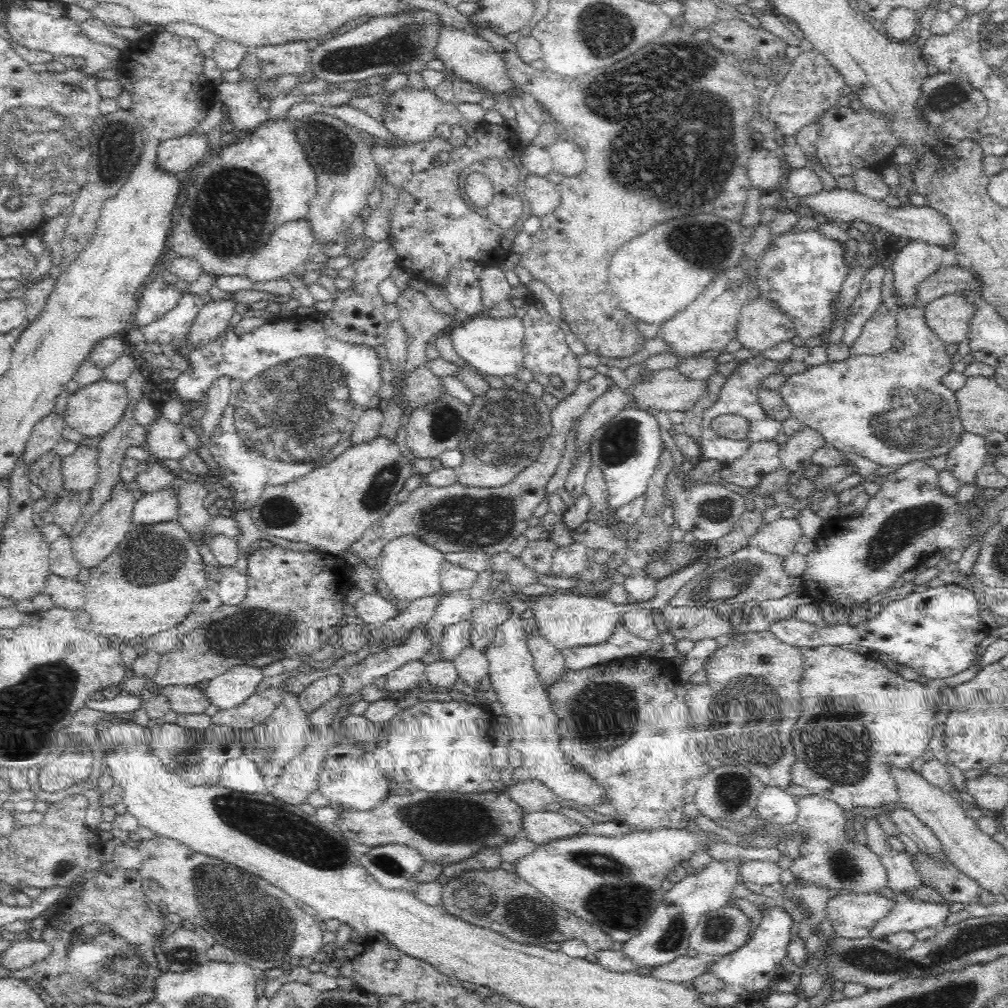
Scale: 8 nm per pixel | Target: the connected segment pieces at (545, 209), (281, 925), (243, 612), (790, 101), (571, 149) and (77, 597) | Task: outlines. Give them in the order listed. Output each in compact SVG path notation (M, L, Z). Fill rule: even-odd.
M530 174L522 188L523 198L530 204L533 216L547 216L560 205L557 186L546 177Z
M162 835L139 840L137 849L142 857L138 871L147 899L163 912L174 912L180 918L204 927L215 938L216 943L230 948L238 959L246 961L258 972L286 968L290 958L313 957L322 951L325 945L324 931L320 929L317 917L306 913L287 892L264 882L259 876L218 858L200 854L185 844Z
M278 545L260 547L250 553L242 564L248 577L247 596L240 605L221 605L206 624L190 632L176 651L161 655L156 676L149 679L150 685L162 690L167 687L195 686L202 680L212 680L224 675L236 666L262 668L282 657L308 656L329 644L333 628L347 628L342 620L346 593L354 587L350 572L354 566L342 561L342 557L331 557L327 553L292 551Z
M814 47L808 52L799 53L775 90L769 104L769 121L776 123L778 134L795 136L798 130L814 123L813 120L817 116L828 110L840 96L843 96L844 86L846 86L844 75L828 62L824 53Z
M564 137L546 149L553 163L553 171L556 173L572 177L585 170L585 154L576 142Z
M50 574L46 578L44 593L51 594L56 607L68 611L85 609L85 585L74 578L60 578Z

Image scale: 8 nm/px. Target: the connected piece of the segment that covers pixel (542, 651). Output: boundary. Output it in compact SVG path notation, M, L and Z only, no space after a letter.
M538 635L527 638L527 646L533 657L533 667L544 687L550 688L565 674L564 656L550 642Z

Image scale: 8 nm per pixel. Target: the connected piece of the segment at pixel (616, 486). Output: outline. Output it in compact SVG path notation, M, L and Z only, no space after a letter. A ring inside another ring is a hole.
M627 407L593 433L589 449L593 464L603 472L610 508L617 510L645 494L648 482L658 466L658 458L664 450L660 432L660 424L652 413Z

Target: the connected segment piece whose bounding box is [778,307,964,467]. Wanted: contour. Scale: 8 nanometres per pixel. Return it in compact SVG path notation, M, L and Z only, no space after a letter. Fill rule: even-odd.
M900 307L895 317L896 339L900 342L897 350L891 348L878 356L848 355L840 362L829 360L803 373L788 375L787 383L778 389L792 418L803 428L817 432L828 446L864 456L884 467L947 456L964 432L956 395L941 380L954 368L957 357L948 353L949 344L932 331L924 308Z

